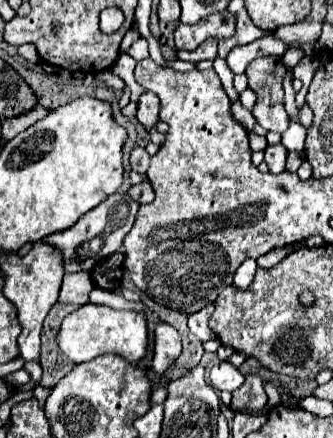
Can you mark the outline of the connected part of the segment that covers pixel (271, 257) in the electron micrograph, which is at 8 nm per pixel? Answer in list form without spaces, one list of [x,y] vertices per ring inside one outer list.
[[[293,244],[287,246],[287,248],[275,248],[273,252],[267,252],[265,256],[261,256],[257,262],[259,262],[261,268],[273,268],[273,266],[275,266],[277,262],[281,262],[281,258],[285,258],[293,248],[295,248]]]

